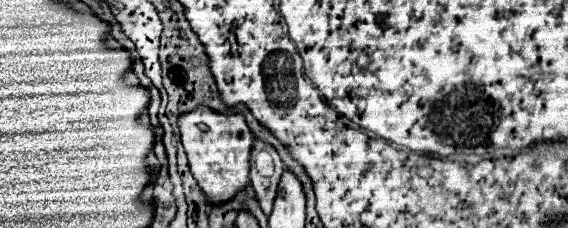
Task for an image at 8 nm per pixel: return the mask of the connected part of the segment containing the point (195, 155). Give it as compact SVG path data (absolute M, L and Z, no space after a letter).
M195 108L195 112L179 116L179 128L181 128L181 142L189 158L191 174L211 206L221 206L233 200L243 188L251 184L249 168L251 168L253 134L247 128L245 118L241 114L223 116L207 108Z

